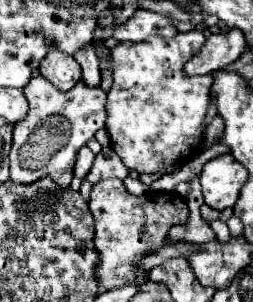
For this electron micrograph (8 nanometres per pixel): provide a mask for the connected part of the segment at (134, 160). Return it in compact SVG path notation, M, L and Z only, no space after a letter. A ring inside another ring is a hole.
M191 30L187 34L177 34L173 38L147 40L147 44L117 44L111 50L113 86L105 102L105 110L107 110L105 130L109 132L113 150L119 154L119 158L127 168L137 170L139 174L151 174L175 162L191 160L201 152L203 120L209 106L213 76L187 76L183 72L183 64L191 56L195 56L195 52L199 52L203 40L205 36L199 30Z

